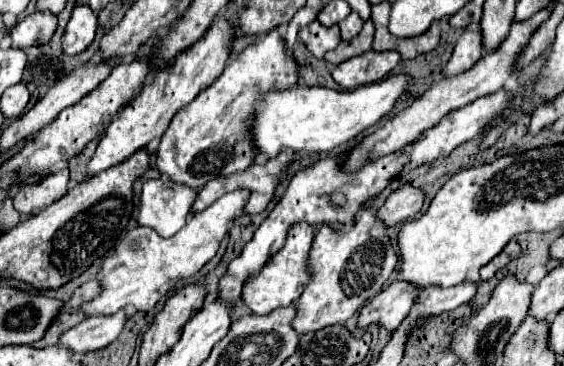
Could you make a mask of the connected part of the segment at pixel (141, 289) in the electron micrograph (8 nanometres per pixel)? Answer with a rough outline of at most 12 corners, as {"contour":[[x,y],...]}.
{"contour":[[249,189],[223,195],[173,237],[117,241],[89,317],[151,311],[215,257]]}

